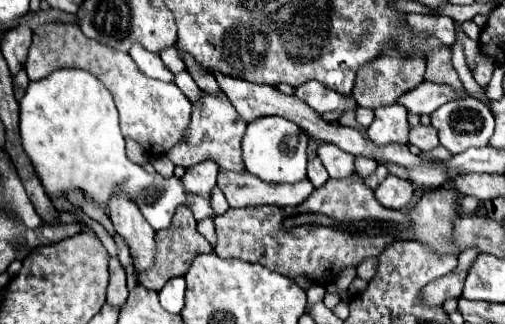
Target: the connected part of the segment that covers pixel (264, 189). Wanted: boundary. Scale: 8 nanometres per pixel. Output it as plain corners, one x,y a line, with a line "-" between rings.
221,169
217,175
217,187
225,193
229,207
295,207
303,203
315,189
309,179
295,185
273,185
249,173
235,173
225,169

